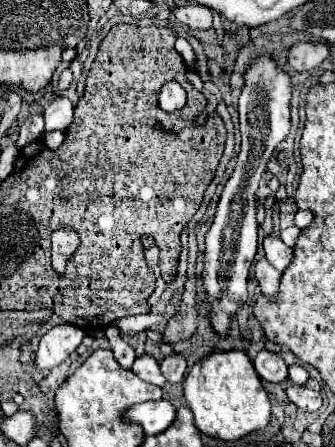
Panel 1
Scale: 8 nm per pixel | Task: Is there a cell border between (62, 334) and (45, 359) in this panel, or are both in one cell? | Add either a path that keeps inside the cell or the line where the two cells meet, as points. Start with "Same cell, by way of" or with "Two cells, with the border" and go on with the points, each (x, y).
Same cell, by way of (49, 359)

